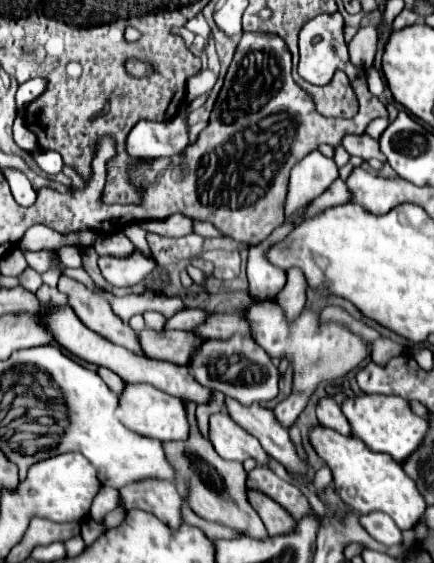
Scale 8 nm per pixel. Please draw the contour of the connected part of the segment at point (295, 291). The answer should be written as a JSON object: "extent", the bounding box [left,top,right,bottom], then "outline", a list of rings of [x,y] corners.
{"extent":[276,267,308,319],"outline":[[[292,267],[288,271],[288,283],[286,287],[276,295],[276,303],[284,309],[286,319],[296,319],[304,305],[306,305],[306,291],[308,291],[308,283],[304,279],[304,273],[300,273],[300,269]]]}

